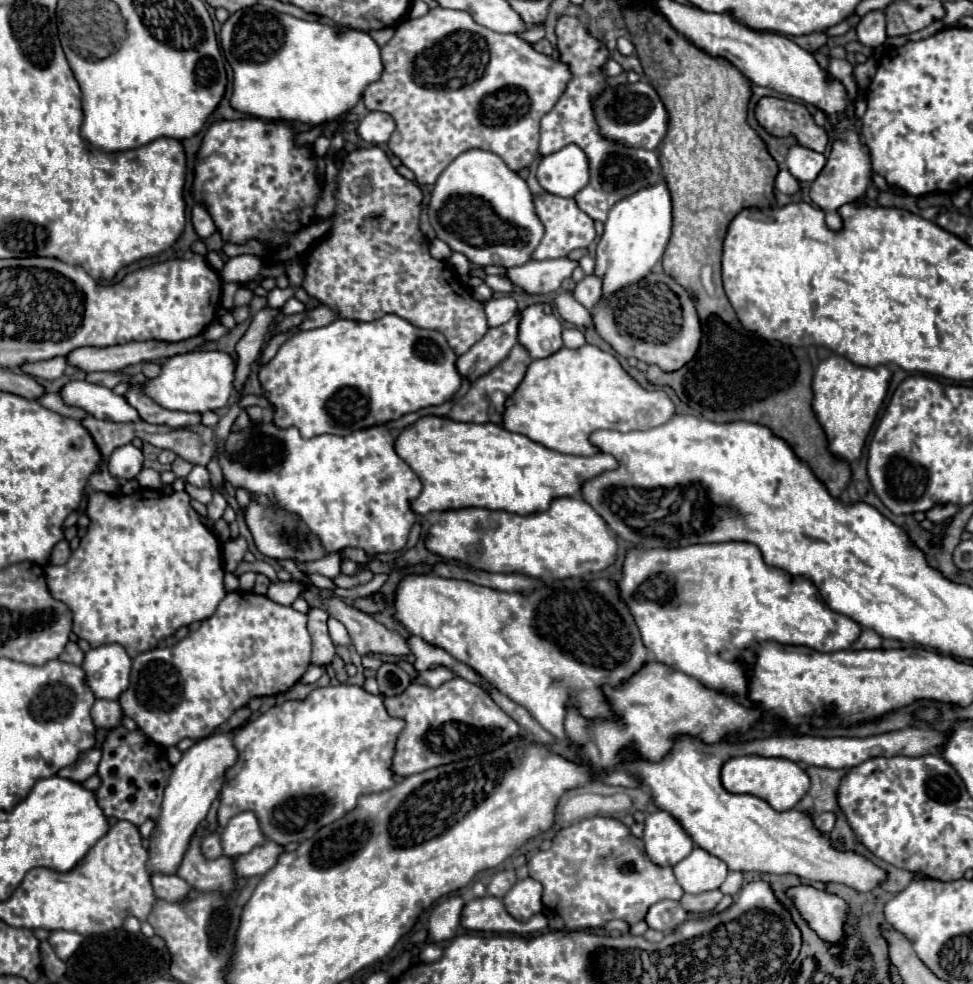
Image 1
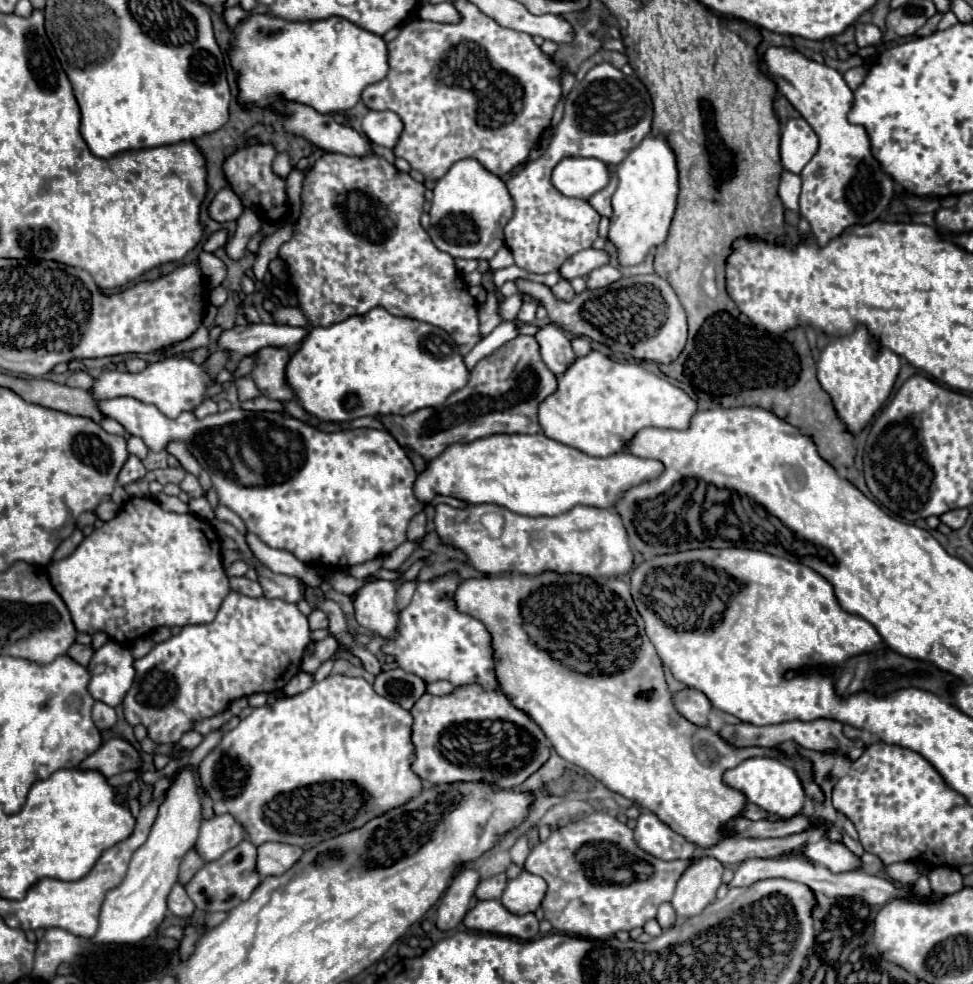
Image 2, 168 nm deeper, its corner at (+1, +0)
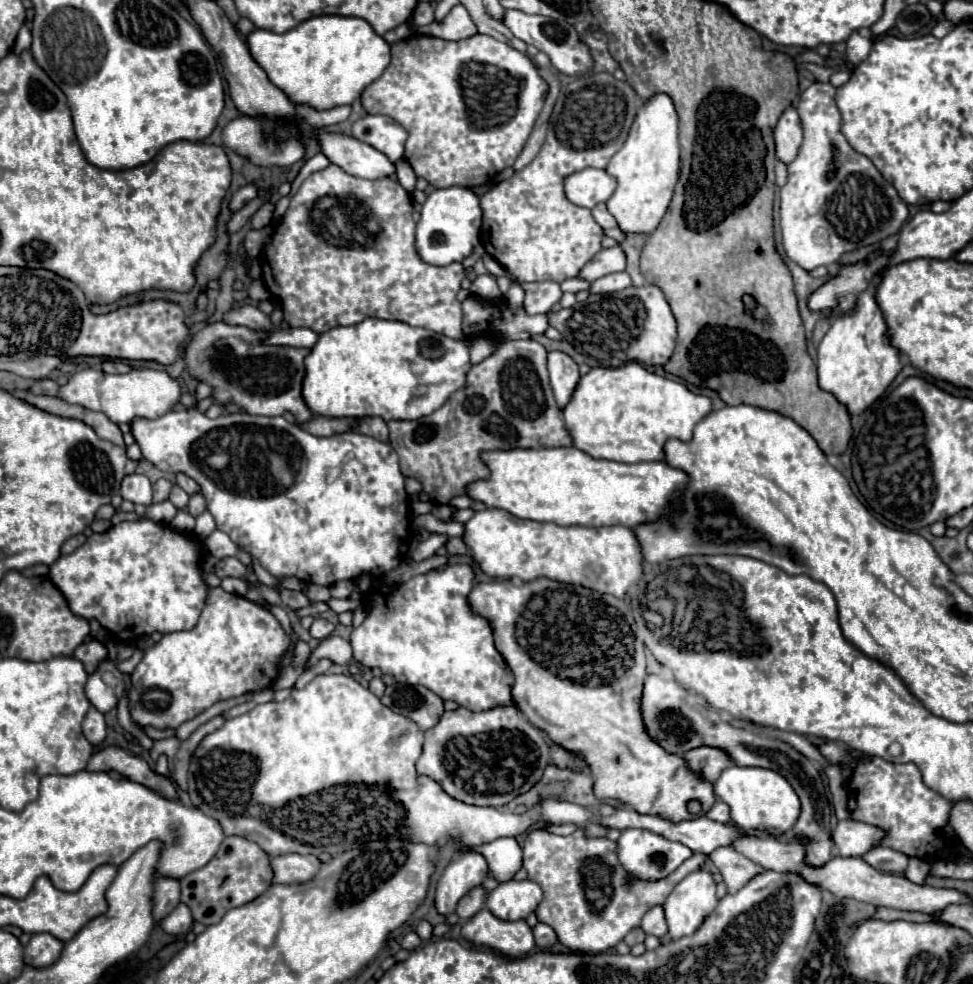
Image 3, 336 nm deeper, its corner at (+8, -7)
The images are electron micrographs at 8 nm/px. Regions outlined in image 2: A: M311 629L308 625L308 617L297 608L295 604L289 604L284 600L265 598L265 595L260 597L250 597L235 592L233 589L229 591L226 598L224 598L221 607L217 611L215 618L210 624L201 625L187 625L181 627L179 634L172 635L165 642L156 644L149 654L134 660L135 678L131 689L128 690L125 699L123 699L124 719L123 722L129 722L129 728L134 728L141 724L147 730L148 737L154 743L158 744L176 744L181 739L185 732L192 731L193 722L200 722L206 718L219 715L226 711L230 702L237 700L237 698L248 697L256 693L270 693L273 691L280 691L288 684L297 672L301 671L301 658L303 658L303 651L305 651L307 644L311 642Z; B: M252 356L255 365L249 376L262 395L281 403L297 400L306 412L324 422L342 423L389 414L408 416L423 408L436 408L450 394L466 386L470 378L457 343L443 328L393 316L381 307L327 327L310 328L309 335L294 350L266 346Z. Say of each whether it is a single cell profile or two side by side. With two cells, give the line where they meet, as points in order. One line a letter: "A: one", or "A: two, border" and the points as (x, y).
A: one
B: two, border (292, 350), (286, 363), (285, 376), (288, 385), (297, 399)

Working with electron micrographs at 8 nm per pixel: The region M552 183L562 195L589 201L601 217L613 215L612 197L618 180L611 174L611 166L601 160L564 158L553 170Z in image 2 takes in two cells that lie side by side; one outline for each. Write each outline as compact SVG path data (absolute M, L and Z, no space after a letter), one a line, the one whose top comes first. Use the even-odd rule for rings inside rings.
M570 157L557 163L552 183L562 195L588 201L609 184L611 166L597 158Z
M614 174L610 175L610 181L607 187L604 190L600 190L596 192L594 196L592 196L588 201L601 217L606 217L610 219L613 215L613 208L612 208L612 197L617 189L617 177Z

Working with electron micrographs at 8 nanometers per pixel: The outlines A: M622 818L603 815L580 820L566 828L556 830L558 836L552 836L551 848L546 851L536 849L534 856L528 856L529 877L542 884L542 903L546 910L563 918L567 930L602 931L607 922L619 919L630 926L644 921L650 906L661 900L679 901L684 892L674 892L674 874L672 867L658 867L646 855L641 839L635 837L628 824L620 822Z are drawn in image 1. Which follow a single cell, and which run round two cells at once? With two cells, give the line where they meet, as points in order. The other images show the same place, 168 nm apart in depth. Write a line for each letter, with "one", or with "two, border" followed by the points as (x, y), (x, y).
A: one

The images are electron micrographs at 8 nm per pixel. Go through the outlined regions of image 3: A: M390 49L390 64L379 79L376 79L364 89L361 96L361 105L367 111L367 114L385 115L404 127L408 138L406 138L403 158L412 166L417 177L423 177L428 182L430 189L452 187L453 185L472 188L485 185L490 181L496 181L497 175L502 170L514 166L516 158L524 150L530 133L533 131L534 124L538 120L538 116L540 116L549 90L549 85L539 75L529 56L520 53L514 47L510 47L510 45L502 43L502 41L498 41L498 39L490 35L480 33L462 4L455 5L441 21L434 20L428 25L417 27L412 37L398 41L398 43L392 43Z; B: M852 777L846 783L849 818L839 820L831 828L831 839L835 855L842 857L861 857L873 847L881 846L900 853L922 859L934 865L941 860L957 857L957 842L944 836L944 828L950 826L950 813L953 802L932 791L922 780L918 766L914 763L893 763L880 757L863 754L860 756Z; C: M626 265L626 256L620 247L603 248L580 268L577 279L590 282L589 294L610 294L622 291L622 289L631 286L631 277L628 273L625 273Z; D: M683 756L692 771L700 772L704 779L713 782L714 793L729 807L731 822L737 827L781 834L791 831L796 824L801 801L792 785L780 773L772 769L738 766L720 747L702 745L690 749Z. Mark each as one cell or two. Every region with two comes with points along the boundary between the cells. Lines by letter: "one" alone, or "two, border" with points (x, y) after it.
A: two, border (479, 32), (457, 40), (415, 33)
B: two, border (849, 818), (877, 826), (882, 831), (878, 841), (879, 845)
C: two, border (624, 271), (609, 272), (590, 282)
D: two, border (734, 764), (728, 766), (715, 779), (715, 782)

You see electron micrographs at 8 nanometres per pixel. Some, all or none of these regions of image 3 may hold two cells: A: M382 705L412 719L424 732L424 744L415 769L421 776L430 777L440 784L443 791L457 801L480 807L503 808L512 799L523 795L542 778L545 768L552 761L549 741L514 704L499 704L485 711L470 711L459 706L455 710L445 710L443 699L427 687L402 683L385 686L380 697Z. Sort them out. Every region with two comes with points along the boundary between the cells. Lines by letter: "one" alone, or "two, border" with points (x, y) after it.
A: two, border (445, 710), (437, 721), (424, 732)

